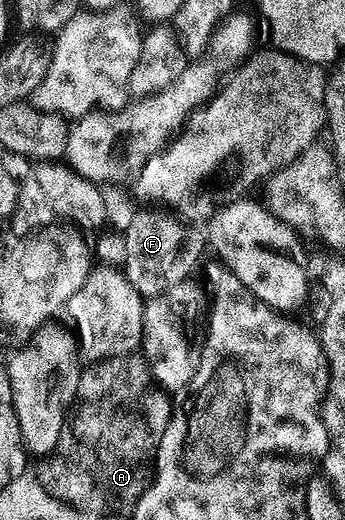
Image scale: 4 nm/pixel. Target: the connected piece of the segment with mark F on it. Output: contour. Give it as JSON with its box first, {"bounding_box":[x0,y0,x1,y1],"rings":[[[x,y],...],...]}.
{"bounding_box":[122,211,202,298],"rings":[[[135,211],[134,224],[123,231],[126,256],[122,260],[122,273],[143,298],[160,295],[187,279],[202,254],[198,243],[186,239],[183,221],[163,213]]]}

